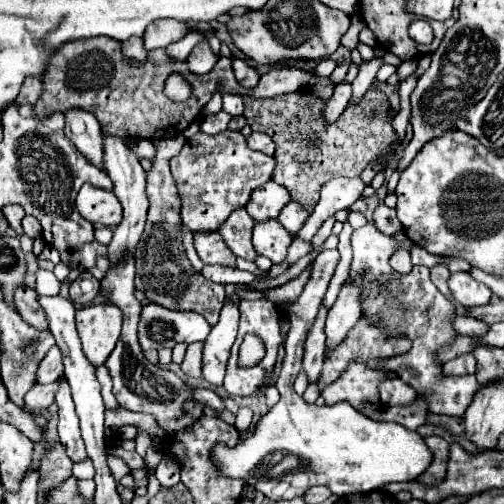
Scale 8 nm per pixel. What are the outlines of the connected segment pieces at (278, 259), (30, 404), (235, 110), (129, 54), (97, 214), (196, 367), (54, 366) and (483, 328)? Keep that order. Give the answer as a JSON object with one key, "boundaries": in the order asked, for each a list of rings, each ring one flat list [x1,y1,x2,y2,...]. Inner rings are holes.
{"boundaries":[[[279,221,271,223,257,223,253,229,253,245,259,255,265,255,273,261,273,265,279,265,287,259,287,249,291,245,293,237,281,227]],[[35,385,25,395,25,411,37,409,37,407,49,407,55,401,57,389,51,389,51,385]],[[223,95,223,109,229,115,243,115,243,99,239,95]],[[141,37,123,41,123,43,121,43,121,51,123,51,123,55,125,55,127,59,137,61,137,65,141,65,141,63,147,61,147,51,145,51,145,47,143,47,143,39,141,39]],[[83,183,77,195,77,209,85,219,103,227,117,227,123,219,123,207,117,195,111,191,101,191,91,183]],[[191,343,185,353,185,361,181,363,181,369,189,377,201,377,201,355,203,355,203,343]],[[57,345,51,347,47,357,41,361,41,371,37,371,37,383,53,383,63,375,63,357]],[[456,314,453,319,453,328,457,334,482,337,487,333,489,326,472,317]]]}

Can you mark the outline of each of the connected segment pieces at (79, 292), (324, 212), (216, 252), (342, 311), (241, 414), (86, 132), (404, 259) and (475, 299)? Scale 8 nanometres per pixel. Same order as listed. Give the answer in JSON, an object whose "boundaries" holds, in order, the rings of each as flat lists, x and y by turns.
{"boundaries":[[[81,273,69,287,69,297,73,303,79,303,79,305,89,305,93,303,93,299,97,297,99,293,99,281,89,275,89,273]],[[335,177,335,179,329,179,321,187,321,199,315,205,313,213,309,215,309,219,307,219,305,227,301,229,299,237,305,239,305,241,311,241,313,235,323,225,323,221,329,215,335,215,339,209,345,209,345,207,353,205,361,197,363,189,365,189,365,183,361,181,361,177,353,177,353,179]],[[215,231,213,235,195,235,195,249,199,253,199,259,205,265,223,265,223,267,235,267,235,255,225,245,223,237]],[[349,283,341,287,337,301,329,309,325,325,327,349,337,347,337,343,345,339,345,335,349,333,353,323,357,323,359,317,361,317,361,291,353,283]],[[241,407,241,409,237,411,237,423,235,423,235,427,237,427,239,431,247,431,249,425,251,425,251,419,253,419,253,411,251,411,249,407]],[[85,109,65,111,65,137,83,153,87,159,101,167,103,163,103,135,101,125,93,117,93,113]],[[397,251,397,255,393,255,393,259,391,259,391,267,397,271,397,273,401,273,401,275,407,275,411,269,413,269,413,265,411,265,411,257,409,257,409,251]],[[453,273,449,277,449,289,457,303,463,307,477,307,481,303,489,303,491,289,479,281,475,281,469,273]]]}

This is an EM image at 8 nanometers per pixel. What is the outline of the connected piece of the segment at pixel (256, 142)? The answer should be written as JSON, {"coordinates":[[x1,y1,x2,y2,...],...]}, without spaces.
{"coordinates":[[253,131,249,137,247,137,247,145,255,151,261,151,265,155,273,155,275,153,275,143,273,139,267,135,267,133,259,133,259,131]]}

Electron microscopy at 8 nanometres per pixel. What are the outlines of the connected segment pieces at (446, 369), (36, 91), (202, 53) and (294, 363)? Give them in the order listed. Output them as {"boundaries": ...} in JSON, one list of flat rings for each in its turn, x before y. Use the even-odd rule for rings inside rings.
{"boundaries":[[[459,355,457,359,443,365,443,375,467,375,475,373,475,357,473,355]],[[33,75,25,77,25,83,21,87,17,103,19,105,27,105,27,103,33,105,39,95,41,95,41,81,39,81,39,77,33,77]],[[203,39,203,41,199,41,199,43,193,47,193,51,189,53,187,65,189,65,189,71,191,71,191,73,195,73,195,75,205,75,205,73,209,73,209,71,213,69,213,65,217,63,217,59,219,59,219,57,215,57,215,53,213,53,211,47,209,47,209,43]],[[337,249,321,251,313,263,311,279,307,281,301,297,287,309,291,331,285,341,281,373,275,383,275,387,281,387,281,401,265,417,261,417,255,433,249,435,247,441,233,449,223,445,213,449,213,461,221,467,223,475,245,479,245,483,265,493,271,501,293,499,303,495,313,485,325,485,337,497,349,493,369,493,389,483,415,481,433,461,431,449,417,431,409,431,399,423,373,421,349,403,339,403,333,407,307,405,303,397,293,391,295,377,301,371,307,331,313,327,337,263],[287,457,295,457,295,461,289,465]]]}

